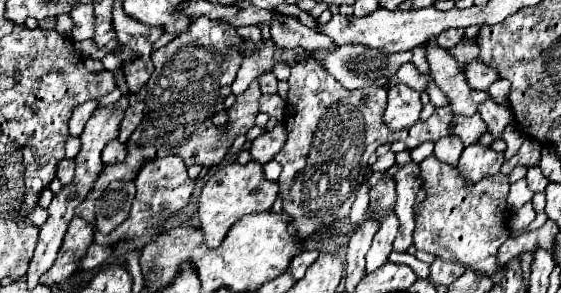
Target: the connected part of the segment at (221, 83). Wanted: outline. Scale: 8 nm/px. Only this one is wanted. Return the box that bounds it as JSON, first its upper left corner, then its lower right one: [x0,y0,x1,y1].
[76,17,262,221]

